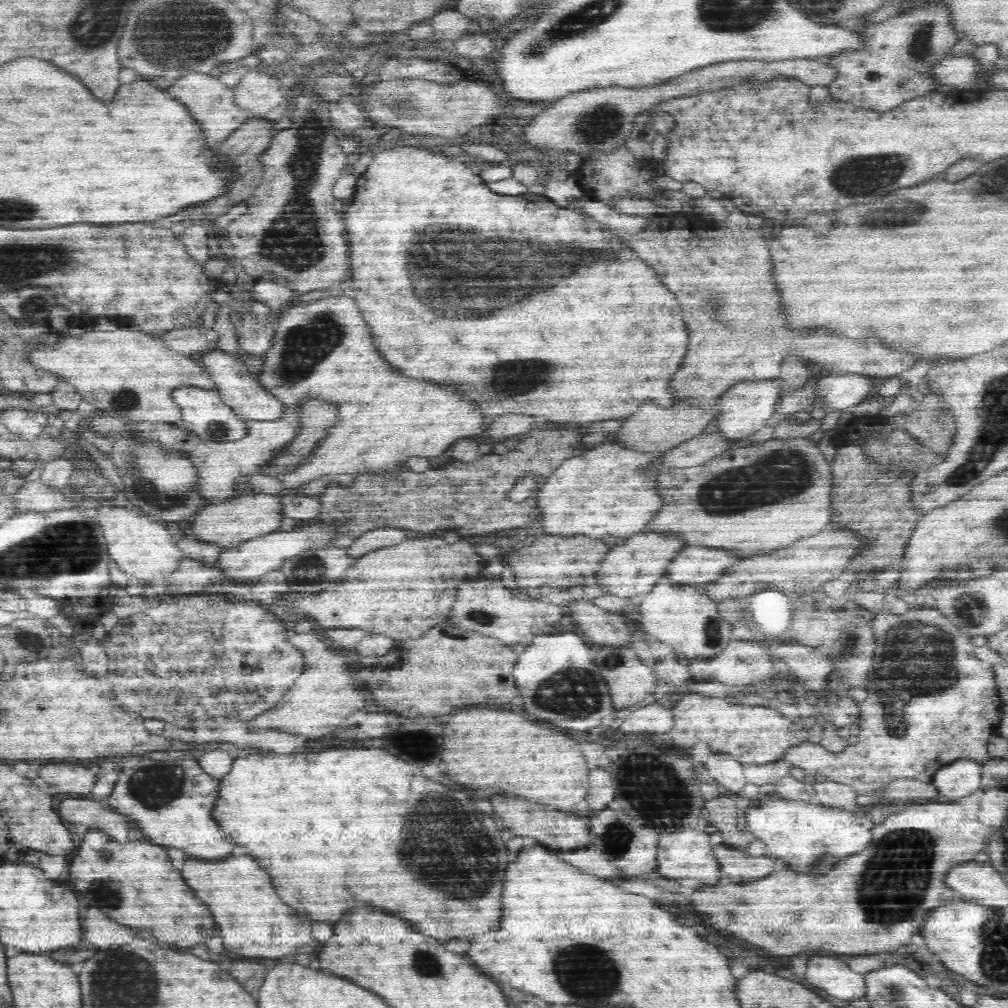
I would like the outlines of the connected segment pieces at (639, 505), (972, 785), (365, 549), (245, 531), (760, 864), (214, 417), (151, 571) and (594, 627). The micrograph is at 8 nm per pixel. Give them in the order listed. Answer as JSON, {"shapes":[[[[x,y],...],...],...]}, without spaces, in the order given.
{"shapes":[[[[606,440],[597,446],[582,449],[577,454],[570,455],[560,462],[545,479],[545,482],[536,488],[536,510],[542,512],[542,526],[547,535],[562,538],[588,537],[601,539],[604,536],[618,536],[628,539],[633,534],[639,533],[652,518],[652,512],[660,506],[660,499],[653,492],[653,484],[660,473],[642,472],[638,474],[636,468],[644,466],[650,459],[656,458],[658,453],[637,453],[624,449],[614,442]]],[[[962,759],[938,768],[932,774],[931,783],[936,786],[940,796],[946,796],[950,800],[958,800],[958,798],[964,798],[964,796],[976,792],[981,787],[983,775],[981,765]]],[[[393,528],[374,529],[356,537],[346,548],[346,556],[351,559],[360,558],[372,550],[380,547],[388,547],[406,538],[411,538],[403,530]]],[[[244,494],[236,497],[234,501],[222,504],[206,504],[204,510],[193,514],[192,536],[199,541],[214,545],[219,549],[228,549],[238,546],[240,543],[251,541],[253,538],[260,538],[273,533],[280,525],[280,503],[278,495],[271,494]]],[[[712,846],[712,850],[720,864],[720,870],[732,882],[758,880],[780,870],[780,866],[776,866],[779,859],[774,860],[767,855],[751,856],[746,851],[738,852],[739,849],[734,850],[731,846]]],[[[183,383],[173,388],[170,394],[176,406],[182,410],[182,418],[178,422],[182,428],[208,440],[216,436],[216,430],[212,430],[212,426],[216,426],[214,422],[224,422],[224,426],[228,428],[226,438],[236,440],[240,438],[240,434],[244,434],[244,424],[238,418],[234,418],[228,406],[222,404],[216,390]]],[[[105,502],[94,510],[96,526],[104,537],[104,546],[108,557],[128,577],[134,577],[140,582],[158,582],[158,578],[167,578],[168,574],[178,566],[182,554],[173,542],[173,534],[166,532],[162,524],[156,524],[138,514],[137,510],[124,510],[124,507],[113,507]]],[[[586,600],[568,603],[566,614],[574,618],[574,622],[586,636],[590,636],[591,644],[602,646],[626,646],[630,648],[636,634],[630,632],[630,626],[623,618],[616,618],[616,614],[598,608]]]]}

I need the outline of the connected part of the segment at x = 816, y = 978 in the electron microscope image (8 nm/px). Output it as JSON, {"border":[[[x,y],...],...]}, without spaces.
{"border":[[[834,956],[810,958],[806,978],[818,990],[825,990],[830,996],[836,996],[840,1004],[862,998],[867,993],[865,976],[850,970],[846,962]]]}

